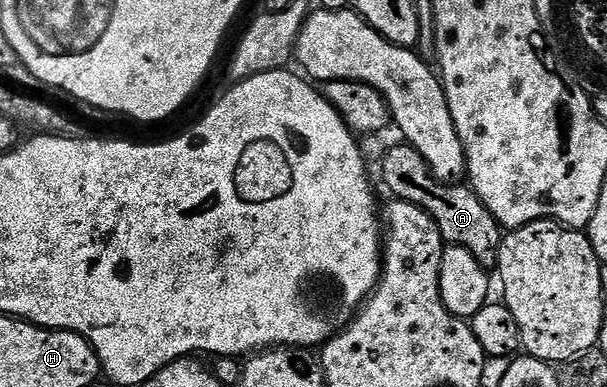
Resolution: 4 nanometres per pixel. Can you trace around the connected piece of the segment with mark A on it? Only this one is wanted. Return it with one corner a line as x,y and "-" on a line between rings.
398,142
395,148
387,150
382,160
382,180
391,197
407,200
409,204
423,208
436,222
447,245
455,244
468,250
468,254
472,254
472,258
476,258
476,262
488,270
497,265
504,229
473,188
462,182
447,182
431,176
425,158
405,142

